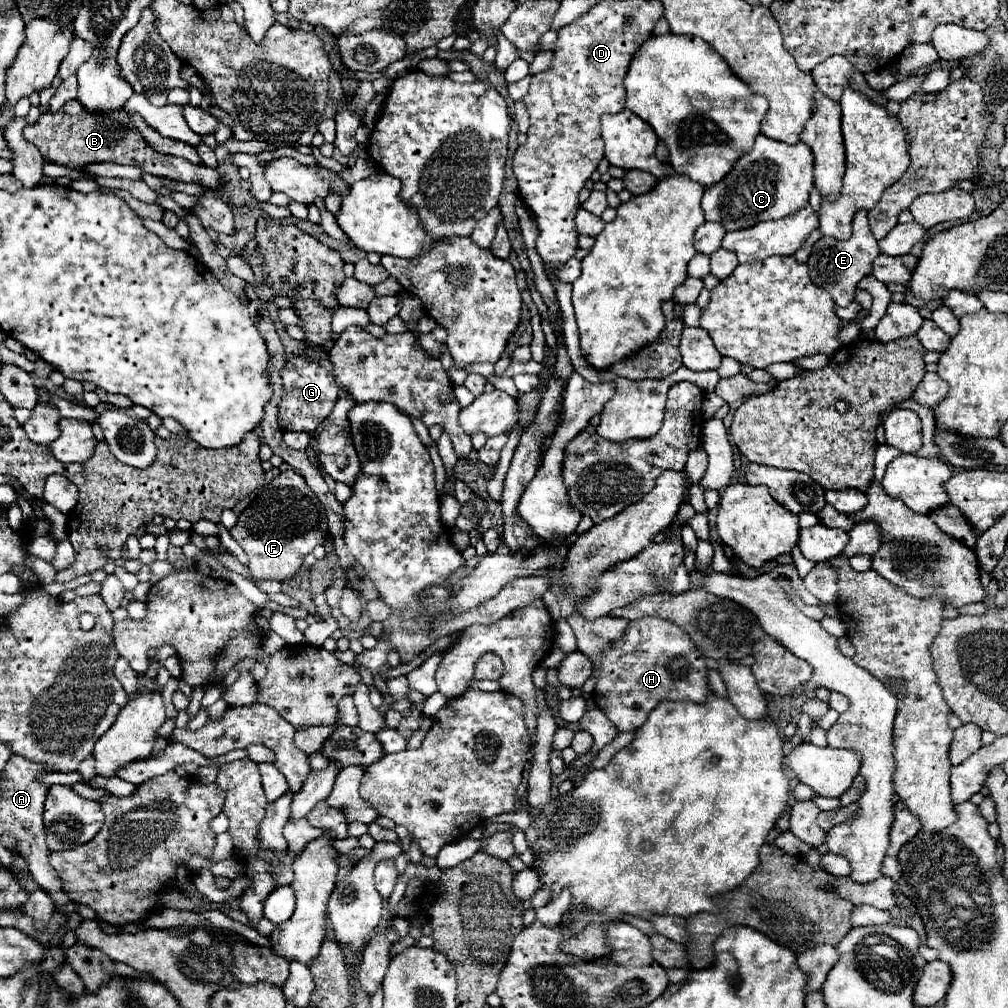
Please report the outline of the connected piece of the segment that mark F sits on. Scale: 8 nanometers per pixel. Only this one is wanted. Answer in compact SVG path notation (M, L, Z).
M285 470L273 478L239 514L237 524L229 530L245 550L249 564L247 568L259 580L287 580L301 568L303 556L309 554L317 544L323 544L327 530L325 508L319 498L311 492L305 478L295 470Z

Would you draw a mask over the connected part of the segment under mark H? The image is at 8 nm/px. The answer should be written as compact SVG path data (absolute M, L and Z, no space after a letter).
M641 618L627 624L621 640L603 648L593 698L619 732L633 732L661 700L703 702L707 692L707 666L691 638L673 622Z

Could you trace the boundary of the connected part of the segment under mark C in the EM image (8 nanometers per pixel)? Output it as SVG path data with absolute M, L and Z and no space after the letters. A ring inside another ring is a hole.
M763 134L755 138L753 150L743 154L733 170L703 194L703 212L709 222L719 222L727 232L745 230L763 220L791 216L809 204L813 190L813 154L803 142L785 144Z

